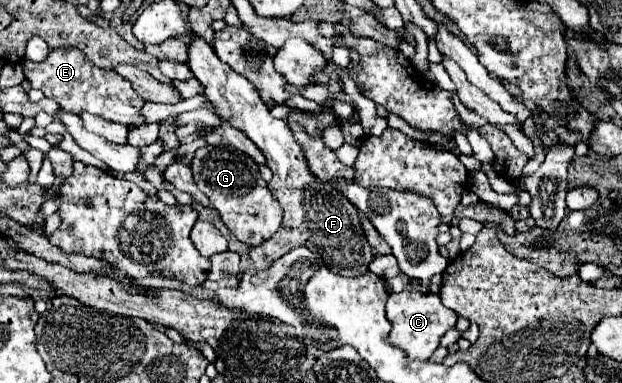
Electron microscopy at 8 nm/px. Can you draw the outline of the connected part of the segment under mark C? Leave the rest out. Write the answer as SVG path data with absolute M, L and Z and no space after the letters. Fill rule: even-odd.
M411 280L399 294L391 294L387 300L387 320L391 322L391 344L401 348L409 360L427 360L439 346L441 336L457 322L457 314L445 308L437 294L421 294L419 280Z

